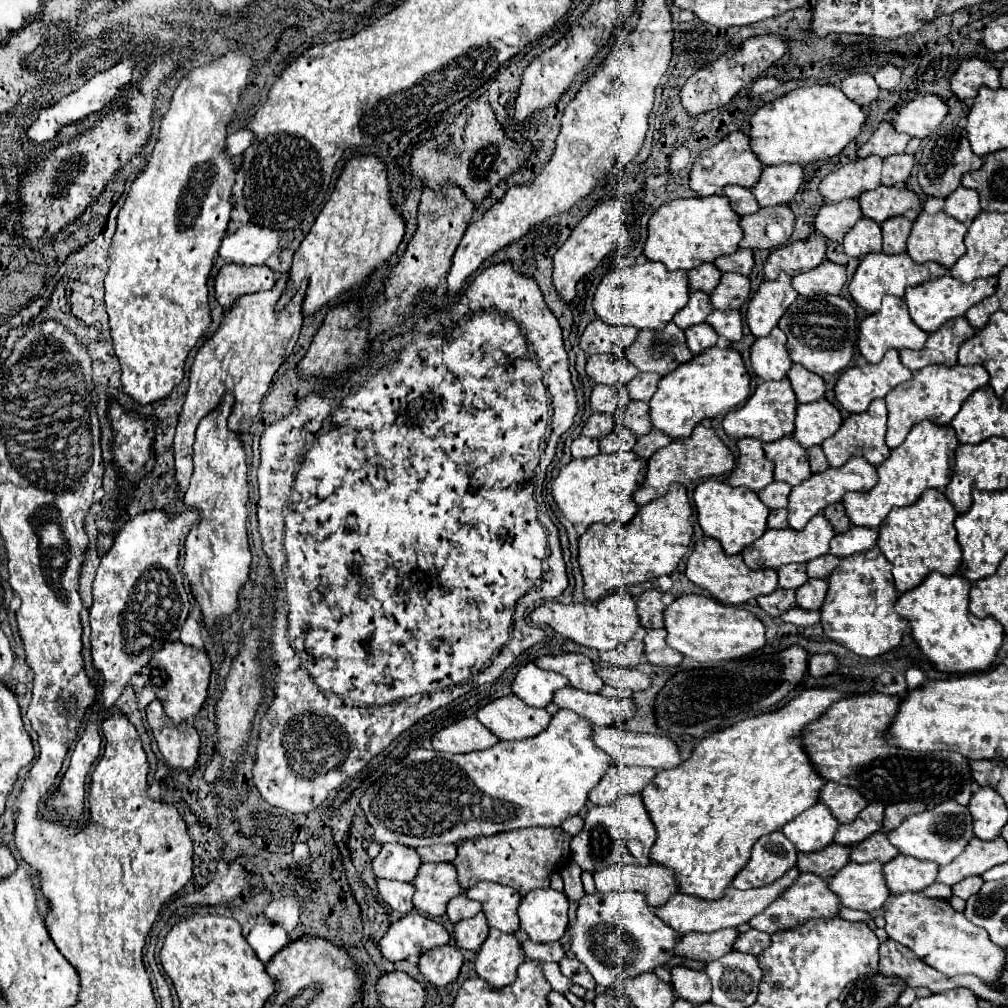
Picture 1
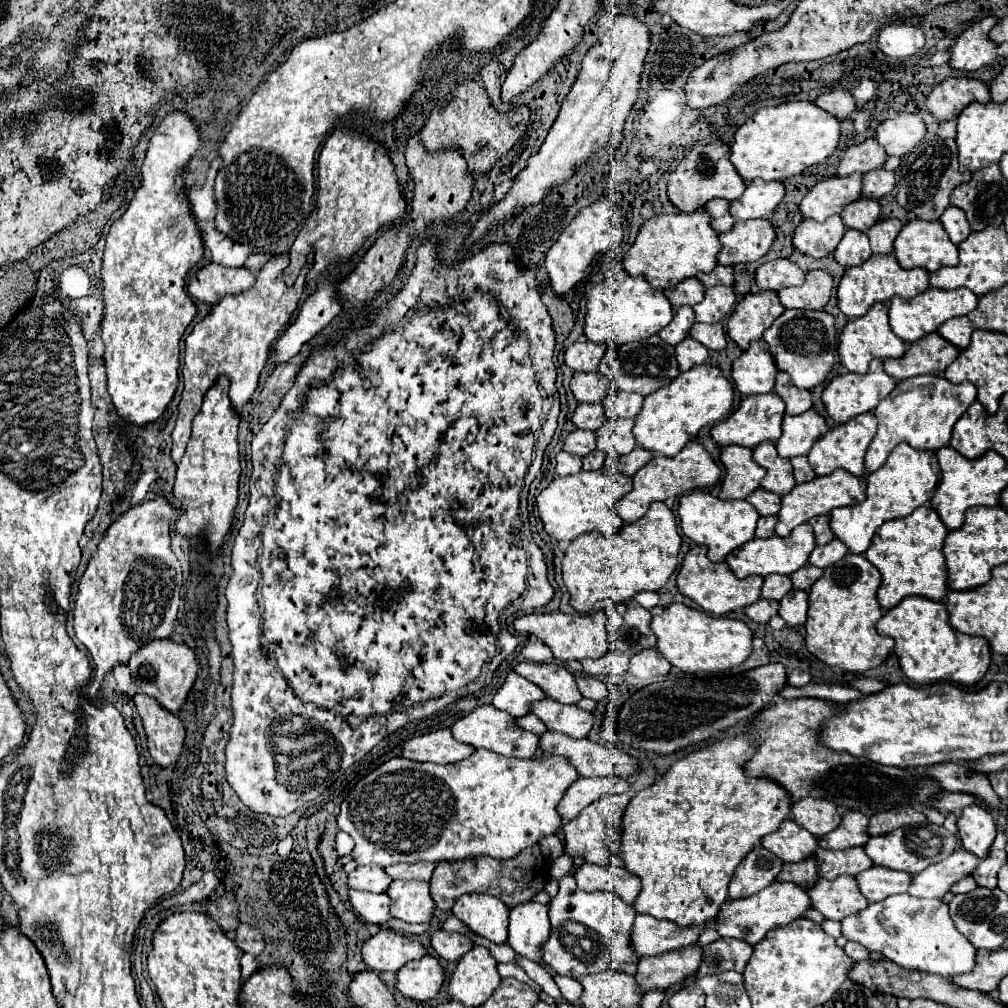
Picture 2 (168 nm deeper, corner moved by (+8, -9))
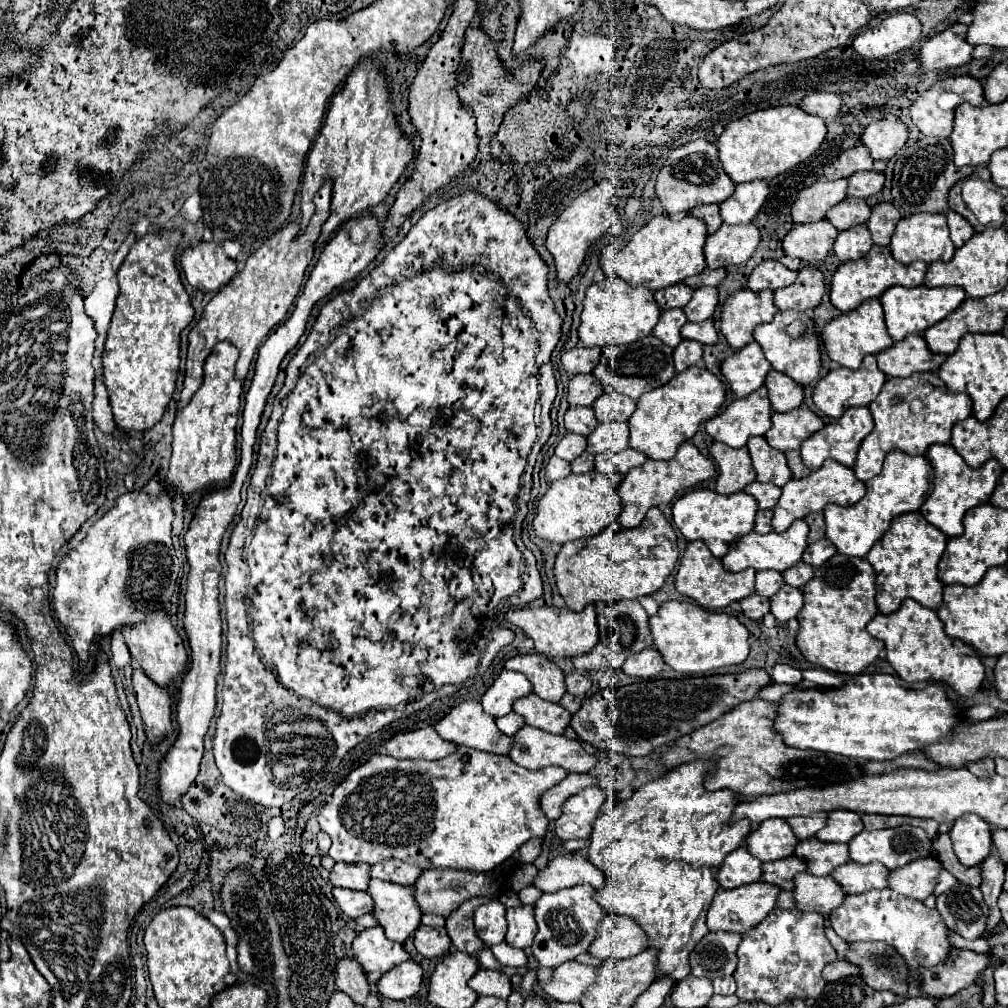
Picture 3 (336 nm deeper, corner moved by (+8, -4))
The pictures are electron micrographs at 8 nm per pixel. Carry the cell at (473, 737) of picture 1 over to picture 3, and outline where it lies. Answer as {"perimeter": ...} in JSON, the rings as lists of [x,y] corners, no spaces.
{"perimeter":[[[432,726],[400,732],[384,744],[386,754],[394,758],[420,758],[420,760],[438,760],[456,750],[456,744],[442,740]]]}

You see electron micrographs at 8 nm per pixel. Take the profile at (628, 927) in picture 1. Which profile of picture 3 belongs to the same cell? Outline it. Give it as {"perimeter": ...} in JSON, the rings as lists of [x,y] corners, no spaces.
{"perimeter":[[[584,884],[558,890],[554,894],[542,894],[538,898],[538,902],[534,904],[538,934],[532,944],[532,954],[538,960],[538,968],[554,968],[562,962],[574,960],[578,954],[588,952],[588,946],[596,936],[596,926],[606,914],[604,908],[596,904],[592,894],[594,890],[590,888],[590,884]]]}

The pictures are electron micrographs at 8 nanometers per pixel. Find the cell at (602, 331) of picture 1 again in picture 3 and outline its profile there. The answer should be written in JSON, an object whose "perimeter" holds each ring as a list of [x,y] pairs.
{"perimeter":[[[576,346],[562,354],[562,366],[568,374],[590,374],[600,362],[602,350],[600,348],[584,348]]]}

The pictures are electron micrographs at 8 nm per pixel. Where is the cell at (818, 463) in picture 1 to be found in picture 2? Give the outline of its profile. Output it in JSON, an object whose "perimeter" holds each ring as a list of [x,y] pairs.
{"perimeter":[[[794,457],[790,459],[792,465],[794,465],[794,477],[796,477],[796,483],[804,483],[804,481],[810,481],[816,477],[816,473],[812,471],[812,467],[808,465],[806,457]]]}

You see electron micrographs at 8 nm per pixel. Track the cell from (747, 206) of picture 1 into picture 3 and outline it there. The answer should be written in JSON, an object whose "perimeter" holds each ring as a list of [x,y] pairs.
{"perimeter":[[[704,204],[704,206],[696,206],[692,212],[690,212],[694,218],[700,218],[706,222],[706,228],[708,228],[708,234],[716,232],[722,224],[722,218],[720,218],[720,208],[718,204]]]}

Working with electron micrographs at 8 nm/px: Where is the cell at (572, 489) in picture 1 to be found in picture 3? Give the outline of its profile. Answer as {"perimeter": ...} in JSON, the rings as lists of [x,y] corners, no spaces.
{"perimeter":[[[592,470],[588,474],[570,474],[568,478],[552,482],[548,492],[540,498],[536,518],[532,520],[536,536],[548,542],[566,544],[598,534],[604,526],[618,520],[622,512],[622,502],[616,490],[620,480],[622,476],[606,476]]]}

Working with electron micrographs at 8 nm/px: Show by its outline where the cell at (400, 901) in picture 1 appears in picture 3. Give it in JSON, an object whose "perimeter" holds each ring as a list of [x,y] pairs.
{"perimeter":[[[334,888],[332,896],[334,896],[334,904],[348,918],[356,918],[356,916],[372,912],[374,902],[366,892],[356,892],[356,890],[348,890],[348,888]]]}

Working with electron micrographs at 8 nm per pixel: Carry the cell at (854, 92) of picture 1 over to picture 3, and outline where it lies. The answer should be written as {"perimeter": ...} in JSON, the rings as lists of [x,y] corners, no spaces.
{"perimeter":[[[816,92],[812,96],[806,96],[800,102],[800,108],[808,114],[820,116],[822,120],[830,120],[840,112],[842,100],[838,94],[830,94],[830,92]]]}

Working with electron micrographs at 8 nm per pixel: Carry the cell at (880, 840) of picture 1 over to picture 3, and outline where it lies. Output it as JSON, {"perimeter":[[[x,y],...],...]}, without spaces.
{"perimeter":[[[814,836],[800,840],[794,856],[800,856],[808,866],[808,872],[814,876],[828,876],[840,864],[846,864],[848,858],[848,844],[828,844],[820,842]]]}

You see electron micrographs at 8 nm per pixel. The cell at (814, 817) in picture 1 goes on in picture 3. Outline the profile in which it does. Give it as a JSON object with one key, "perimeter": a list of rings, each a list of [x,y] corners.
{"perimeter":[[[772,818],[764,820],[746,836],[746,850],[762,862],[780,860],[794,854],[798,838],[786,820]]]}

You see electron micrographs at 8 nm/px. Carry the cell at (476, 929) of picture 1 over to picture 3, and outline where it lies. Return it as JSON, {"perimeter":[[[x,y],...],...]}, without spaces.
{"perimeter":[[[420,924],[414,932],[414,946],[426,958],[440,958],[450,950],[450,940],[444,928]]]}

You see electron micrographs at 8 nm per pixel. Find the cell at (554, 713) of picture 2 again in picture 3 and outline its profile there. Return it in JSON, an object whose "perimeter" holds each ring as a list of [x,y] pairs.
{"perimeter":[[[534,694],[516,700],[512,708],[512,712],[520,714],[526,724],[550,734],[562,734],[564,728],[570,724],[570,714],[560,704],[546,702],[542,698],[536,698]]]}

